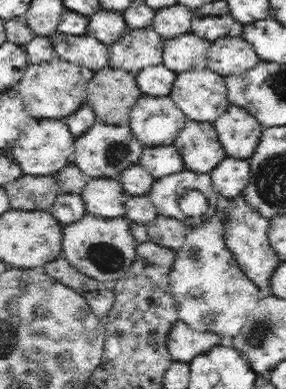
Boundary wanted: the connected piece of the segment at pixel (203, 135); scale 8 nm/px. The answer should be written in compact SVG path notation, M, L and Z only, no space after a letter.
M185 118L184 127L174 144L182 154L186 169L198 173L210 174L210 171L227 156L214 124L208 122Z

